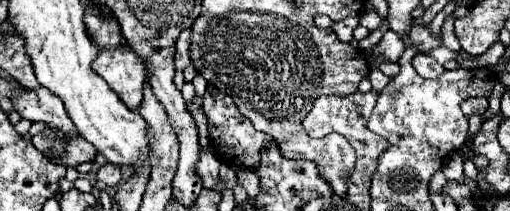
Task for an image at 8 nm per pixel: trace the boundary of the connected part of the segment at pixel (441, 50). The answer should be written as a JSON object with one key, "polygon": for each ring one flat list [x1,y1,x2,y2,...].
{"polygon":[[437,46,437,48,433,48,429,55,435,56,441,64,443,64,443,62,447,62,447,60,457,60,457,56,459,56,457,52,451,52,451,50,449,50,449,48,445,48,445,46]]}

